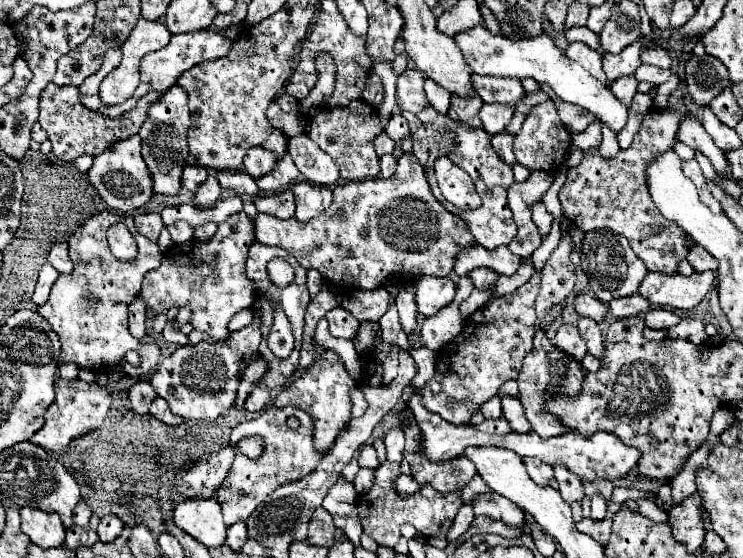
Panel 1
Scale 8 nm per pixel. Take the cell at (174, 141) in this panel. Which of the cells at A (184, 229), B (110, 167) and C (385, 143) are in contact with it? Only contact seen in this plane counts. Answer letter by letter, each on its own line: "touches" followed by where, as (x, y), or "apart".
A: apart
B: touches (145, 163)
C: apart

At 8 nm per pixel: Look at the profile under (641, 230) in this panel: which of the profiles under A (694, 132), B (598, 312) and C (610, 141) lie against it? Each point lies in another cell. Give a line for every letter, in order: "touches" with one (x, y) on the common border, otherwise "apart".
A: touches (679, 127)
B: apart
C: touches (605, 156)

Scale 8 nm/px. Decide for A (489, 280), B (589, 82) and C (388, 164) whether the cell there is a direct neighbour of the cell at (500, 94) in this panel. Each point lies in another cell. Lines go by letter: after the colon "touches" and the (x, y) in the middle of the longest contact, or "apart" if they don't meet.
A: apart
B: touches (498, 76)
C: apart

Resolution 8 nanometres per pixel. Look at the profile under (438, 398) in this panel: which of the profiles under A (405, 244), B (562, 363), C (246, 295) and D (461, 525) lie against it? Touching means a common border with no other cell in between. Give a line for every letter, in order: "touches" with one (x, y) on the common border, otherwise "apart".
A: apart
B: touches (527, 354)
C: apart
D: apart

